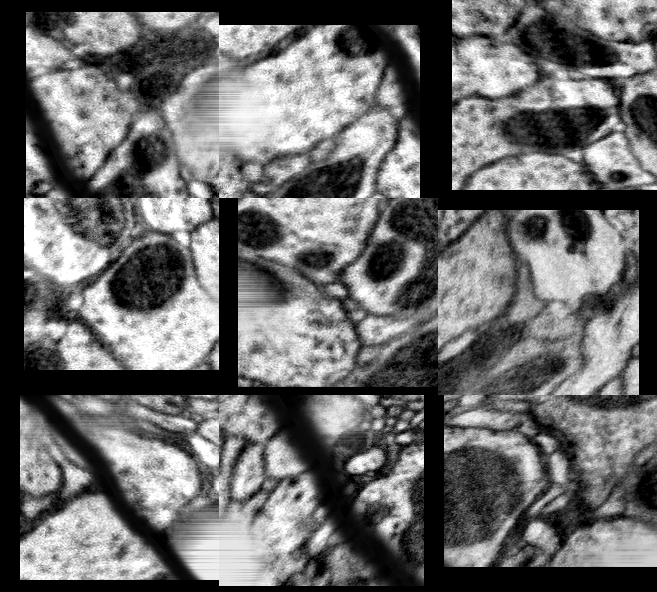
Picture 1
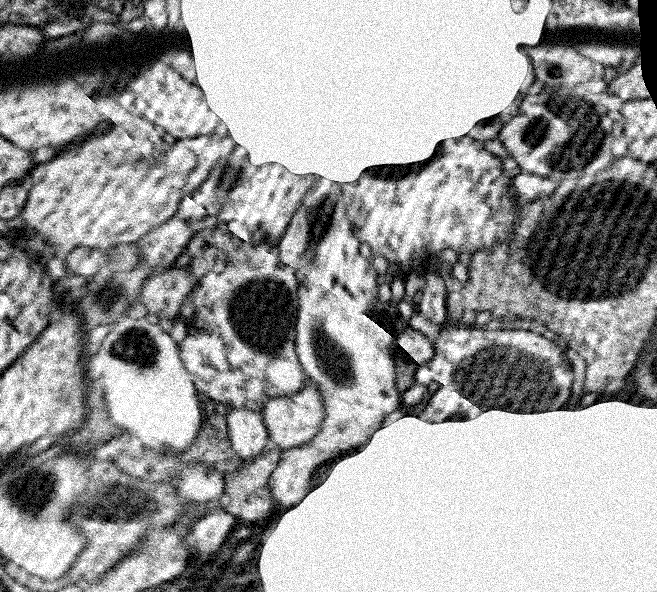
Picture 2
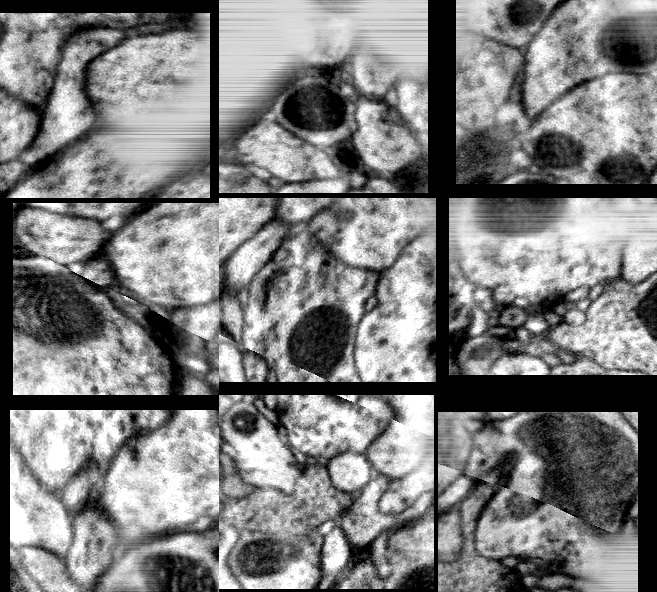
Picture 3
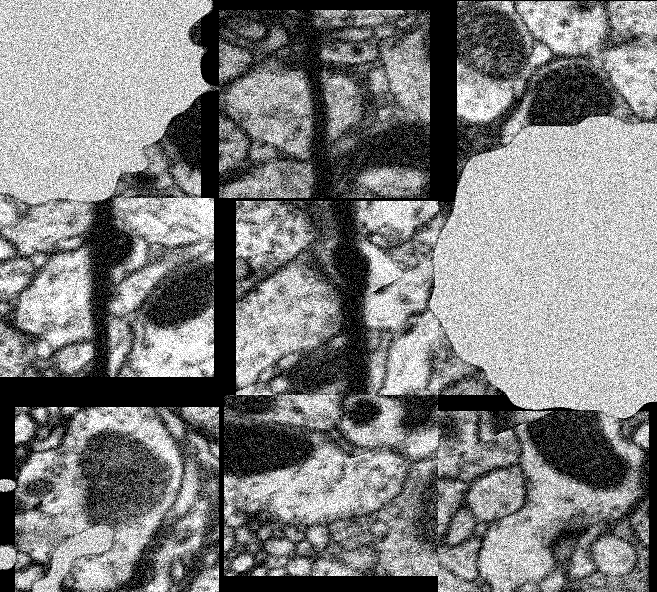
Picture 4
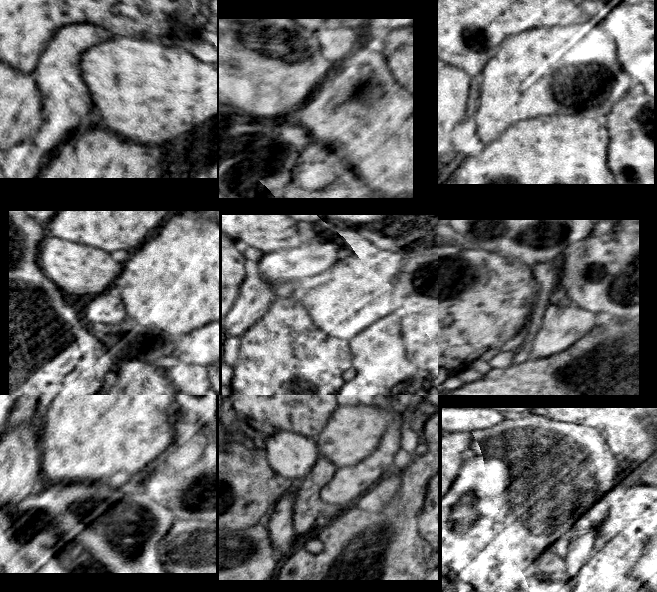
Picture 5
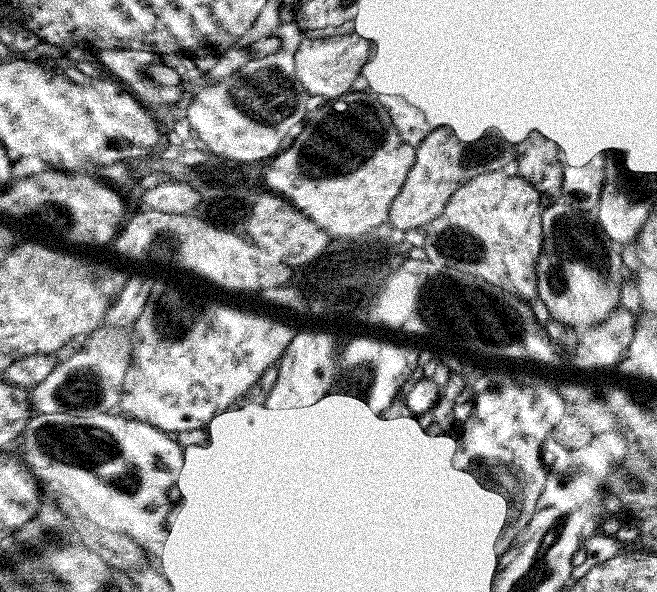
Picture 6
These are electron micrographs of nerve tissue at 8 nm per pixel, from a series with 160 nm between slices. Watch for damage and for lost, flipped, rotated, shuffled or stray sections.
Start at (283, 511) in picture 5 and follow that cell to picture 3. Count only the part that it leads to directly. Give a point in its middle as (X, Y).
(336, 553)

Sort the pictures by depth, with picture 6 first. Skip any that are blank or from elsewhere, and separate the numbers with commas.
6, 4, 1, 2, 3, 5

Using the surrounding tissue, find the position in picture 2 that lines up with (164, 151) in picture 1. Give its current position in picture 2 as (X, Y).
(341, 209)

